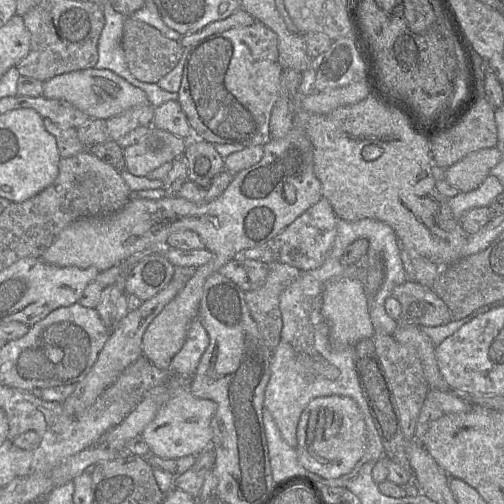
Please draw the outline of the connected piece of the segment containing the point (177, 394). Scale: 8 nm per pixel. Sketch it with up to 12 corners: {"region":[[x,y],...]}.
{"region":[[170,378],[170,397],[142,436],[177,460],[212,443],[216,403]]}

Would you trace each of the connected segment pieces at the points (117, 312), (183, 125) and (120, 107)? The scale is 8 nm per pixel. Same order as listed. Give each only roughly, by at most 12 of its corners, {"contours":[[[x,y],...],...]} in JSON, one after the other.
{"contours":[[[124,281],[106,286],[96,310],[110,332],[129,312]],[[177,101],[156,107],[151,127],[195,137]],[[91,68],[44,82],[43,95],[107,120],[147,104],[110,70]]]}

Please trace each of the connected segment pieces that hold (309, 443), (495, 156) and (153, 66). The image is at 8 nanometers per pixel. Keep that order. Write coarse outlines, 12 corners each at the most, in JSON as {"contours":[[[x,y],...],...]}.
{"contours":[[[348,396],[311,400],[297,424],[299,463],[350,473],[367,445]],[[477,150],[446,168],[443,180],[459,192],[483,183],[501,158]],[[125,18],[122,47],[138,81],[157,84],[178,64],[180,41]]]}

